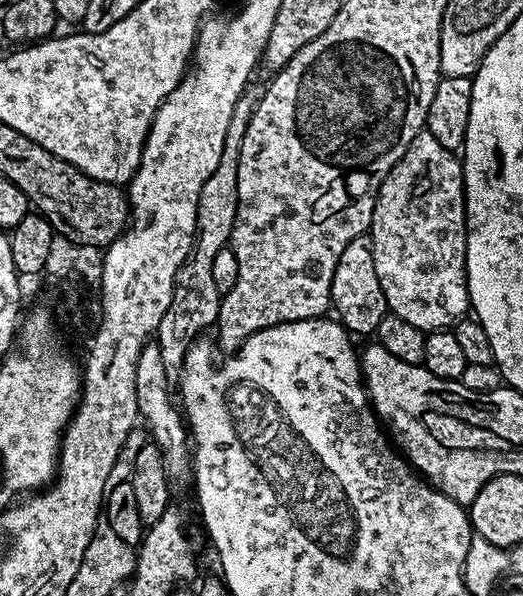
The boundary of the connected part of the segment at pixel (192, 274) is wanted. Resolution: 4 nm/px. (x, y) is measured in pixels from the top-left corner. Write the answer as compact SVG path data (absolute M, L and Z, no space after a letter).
M247 89L236 101L236 109L232 109L232 121L228 121L228 133L224 137L224 153L220 157L220 165L212 172L212 177L204 181L204 189L200 189L200 201L198 202L198 216L196 225L198 230L194 233L194 245L190 248L190 255L182 262L182 268L174 278L174 292L172 293L172 305L168 305L168 313L160 321L156 332L156 342L160 349L160 357L164 357L164 369L171 375L177 376L181 372L188 349L199 338L198 335L205 327L213 328L218 322L218 304L220 293L216 289L216 281L212 278L212 261L216 261L216 253L224 249L230 242L230 234L236 221L236 209L238 208L238 194L236 193L236 177L238 176L238 158L240 157L240 145L244 141L244 133L248 129L248 121L254 112L254 106L258 104L260 95L256 90Z

